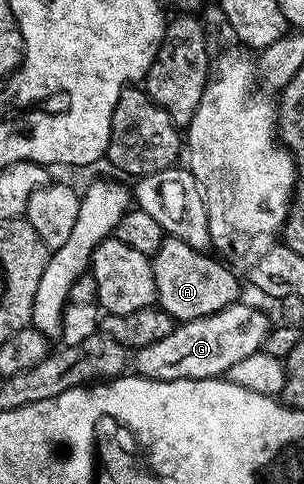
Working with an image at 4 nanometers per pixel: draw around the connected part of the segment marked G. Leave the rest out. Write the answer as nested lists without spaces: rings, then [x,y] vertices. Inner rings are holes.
[[[236,302],[230,304],[225,310],[217,310],[217,314],[209,314],[205,318],[197,318],[196,320],[184,320],[176,323],[173,334],[169,334],[166,338],[160,338],[158,342],[153,342],[153,346],[145,346],[138,349],[133,356],[133,372],[136,376],[144,376],[150,380],[213,380],[216,378],[226,377],[227,371],[233,367],[234,363],[241,362],[241,358],[249,358],[249,354],[260,351],[263,343],[267,340],[267,333],[271,331],[273,324],[272,321],[267,321],[267,316],[259,308],[250,308],[249,305],[243,304],[244,302]]]

